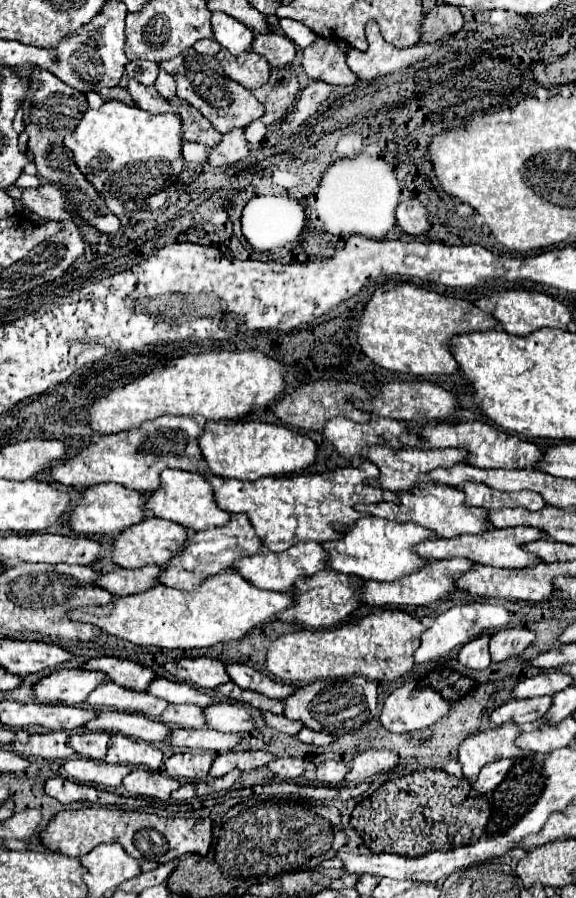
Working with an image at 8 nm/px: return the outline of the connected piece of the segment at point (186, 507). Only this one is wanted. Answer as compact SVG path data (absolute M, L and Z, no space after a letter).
M163 470L161 474L161 486L155 494L147 498L147 506L153 516L165 518L171 522L179 522L183 526L189 526L189 530L205 530L209 526L225 526L231 520L231 514L227 510L221 510L211 482L195 472L185 470Z

